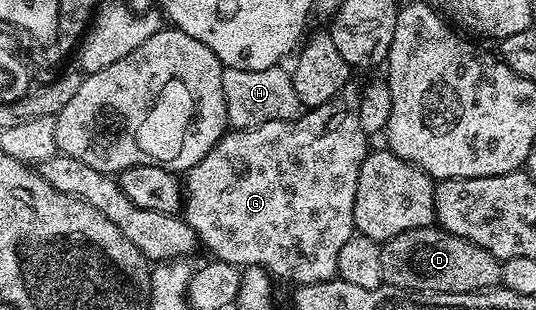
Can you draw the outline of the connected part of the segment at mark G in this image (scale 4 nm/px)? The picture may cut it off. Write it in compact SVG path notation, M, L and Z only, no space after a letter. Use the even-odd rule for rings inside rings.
M354 87L343 88L329 102L321 106L304 111L296 120L274 120L258 124L256 128L240 128L228 131L197 162L197 166L187 169L185 173L185 203L181 212L187 221L187 225L195 231L199 237L202 247L208 248L214 259L224 260L236 266L248 268L264 268L271 273L276 281L292 280L292 285L302 286L305 284L316 284L338 277L337 258L345 247L345 242L356 235L355 219L353 218L353 202L357 198L357 174L361 174L361 162L365 162L369 151L369 136L361 130L361 118L359 117L359 92Z

